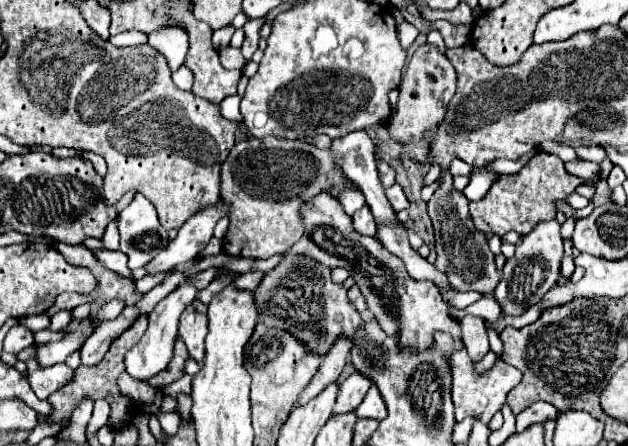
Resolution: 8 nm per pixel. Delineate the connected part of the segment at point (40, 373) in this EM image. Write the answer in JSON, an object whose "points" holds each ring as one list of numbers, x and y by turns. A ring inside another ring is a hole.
{"points":[[36,360,25,361,27,365,27,373,29,373,29,383,31,389,35,391,35,395,39,399,47,399,49,393,57,391,59,387,63,387,71,377,73,377,73,369,67,367,65,363,61,365,53,365,53,367,39,367],[43,385,43,387,37,387]]}

